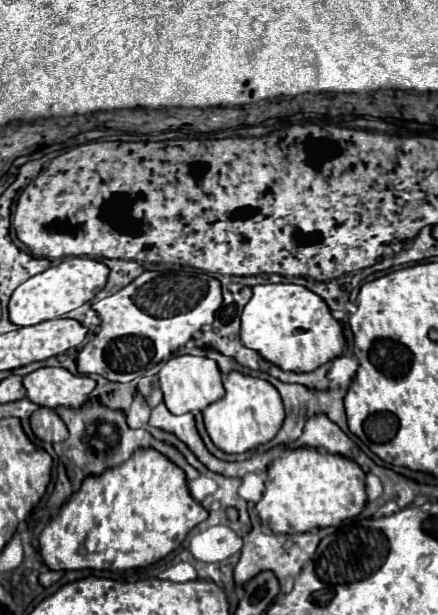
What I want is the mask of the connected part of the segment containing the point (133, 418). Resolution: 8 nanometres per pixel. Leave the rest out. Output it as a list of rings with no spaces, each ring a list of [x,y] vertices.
[[[136,394],[134,396],[134,402],[128,410],[128,426],[130,428],[144,428],[148,424],[148,418],[150,418],[150,406],[146,404],[144,396],[142,394]]]

